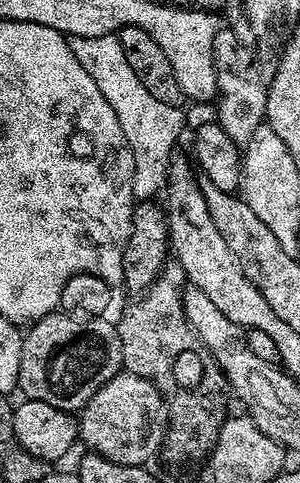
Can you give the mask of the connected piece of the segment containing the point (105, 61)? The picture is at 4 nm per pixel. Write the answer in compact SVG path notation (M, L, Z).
M117 35L78 36L71 39L71 43L74 56L78 56L82 68L90 72L94 84L98 84L102 96L106 96L106 104L114 108L114 116L118 116L118 124L122 124L122 132L130 144L134 156L133 199L152 200L163 195L168 185L168 165L174 157L172 149L184 130L185 111L178 106L162 104L162 100L154 100L154 96L142 88L142 80L134 76L134 68L130 68Z

